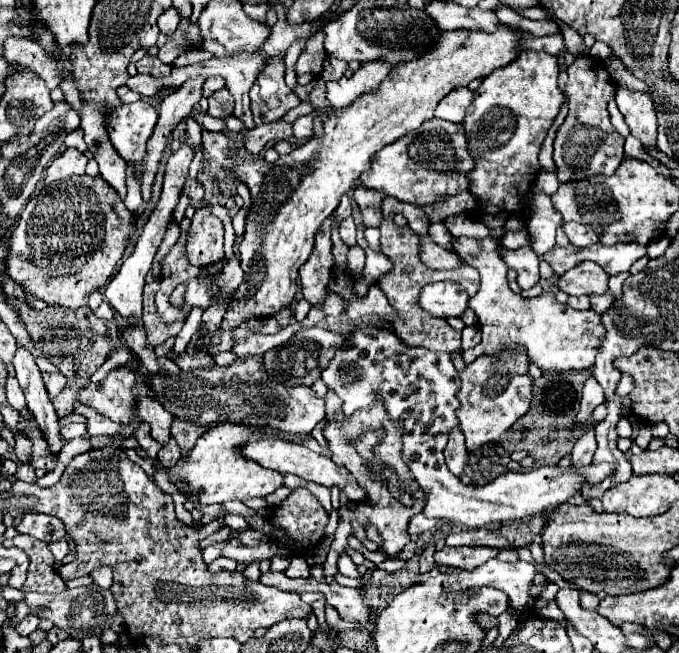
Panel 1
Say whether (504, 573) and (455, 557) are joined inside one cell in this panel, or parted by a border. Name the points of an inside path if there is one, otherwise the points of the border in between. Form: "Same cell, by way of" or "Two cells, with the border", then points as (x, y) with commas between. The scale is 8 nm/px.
Two cells, with the border (437, 565), (462, 569), (473, 569), (477, 566), (480, 566), (481, 564), (484, 564), (485, 562), (487, 562), (487, 560), (497, 557)

